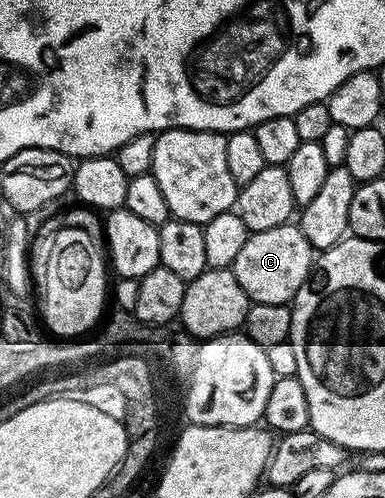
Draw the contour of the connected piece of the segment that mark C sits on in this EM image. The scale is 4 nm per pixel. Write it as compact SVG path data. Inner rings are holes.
M289 223L282 227L270 227L270 231L249 233L242 251L238 251L238 259L234 259L230 268L249 302L287 305L296 296L298 287L302 287L313 264L311 243L306 235L302 235L299 224Z

